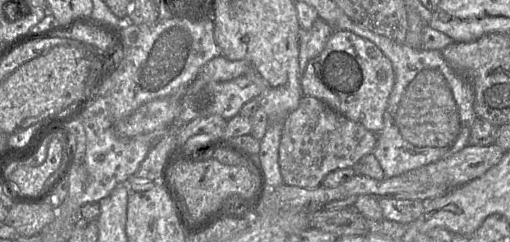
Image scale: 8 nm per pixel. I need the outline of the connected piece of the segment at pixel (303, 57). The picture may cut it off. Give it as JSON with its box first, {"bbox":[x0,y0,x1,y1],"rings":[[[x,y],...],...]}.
{"bbox":[299,17,333,81],"rings":[[[318,17],[310,29],[299,29],[299,68],[300,81],[310,60],[318,56],[325,48],[333,34],[332,27]]]}

